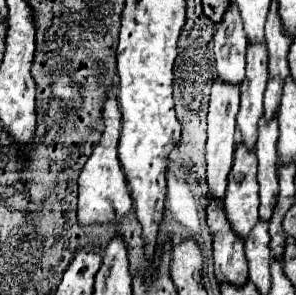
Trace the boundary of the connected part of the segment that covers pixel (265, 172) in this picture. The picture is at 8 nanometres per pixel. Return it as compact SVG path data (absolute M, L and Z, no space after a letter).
M264 118L258 124L258 142L256 142L256 156L258 156L258 182L260 182L260 220L270 222L272 210L278 198L278 154L276 154L276 140L278 140L278 122L276 118L266 122Z

